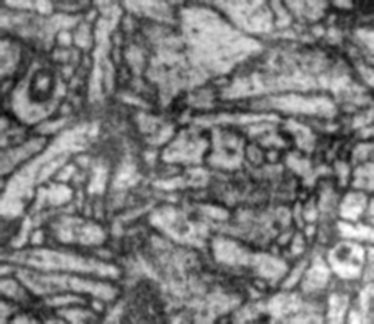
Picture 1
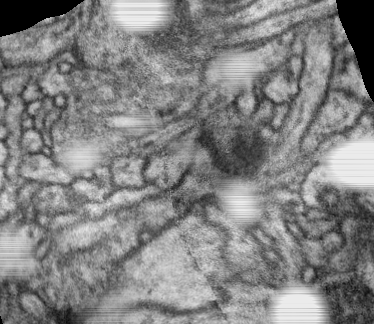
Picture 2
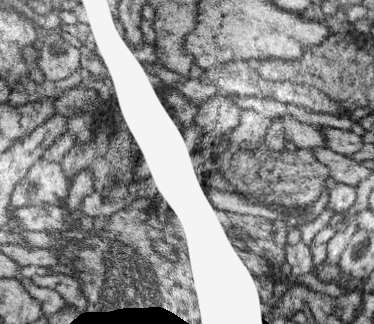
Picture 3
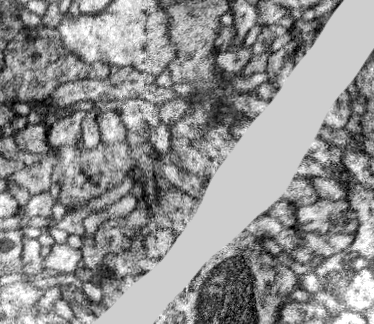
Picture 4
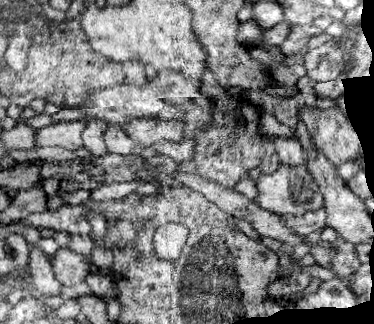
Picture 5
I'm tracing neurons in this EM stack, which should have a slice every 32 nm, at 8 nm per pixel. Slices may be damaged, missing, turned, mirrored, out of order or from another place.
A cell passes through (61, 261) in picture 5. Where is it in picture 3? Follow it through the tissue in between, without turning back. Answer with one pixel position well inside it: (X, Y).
(300, 259)

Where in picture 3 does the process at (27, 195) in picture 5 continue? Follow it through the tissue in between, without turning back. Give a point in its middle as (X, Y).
(344, 195)

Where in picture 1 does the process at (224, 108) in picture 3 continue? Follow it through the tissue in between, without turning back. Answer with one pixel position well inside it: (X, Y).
(188, 146)

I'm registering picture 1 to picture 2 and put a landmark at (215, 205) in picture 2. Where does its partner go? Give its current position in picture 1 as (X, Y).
(148, 104)

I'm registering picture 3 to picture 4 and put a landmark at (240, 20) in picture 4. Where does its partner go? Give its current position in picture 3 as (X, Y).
(132, 13)

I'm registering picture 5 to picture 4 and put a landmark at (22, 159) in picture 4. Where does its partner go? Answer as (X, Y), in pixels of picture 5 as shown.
(11, 157)

